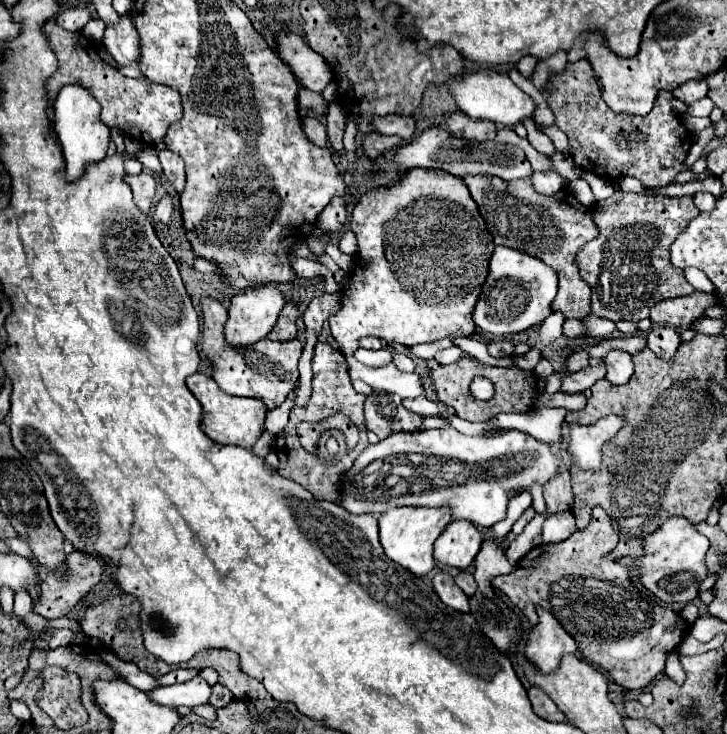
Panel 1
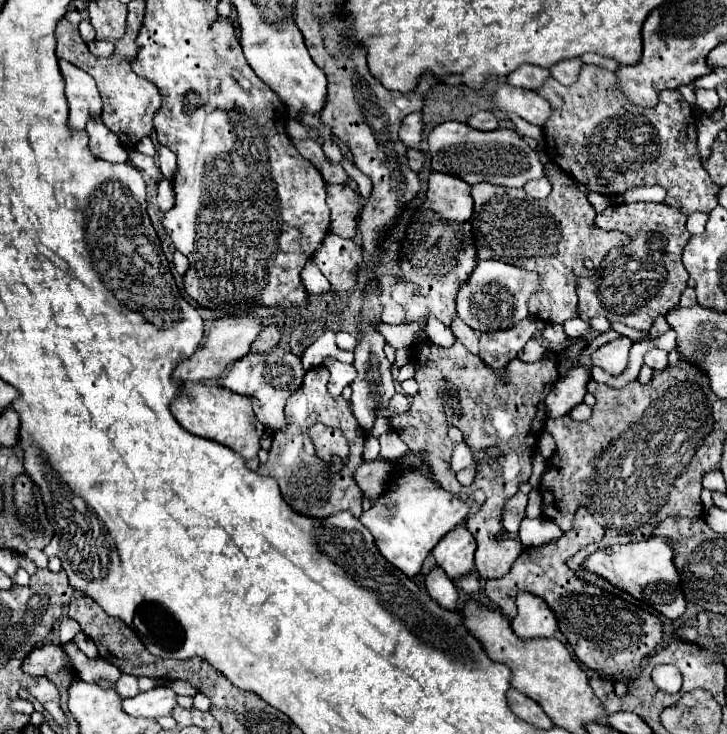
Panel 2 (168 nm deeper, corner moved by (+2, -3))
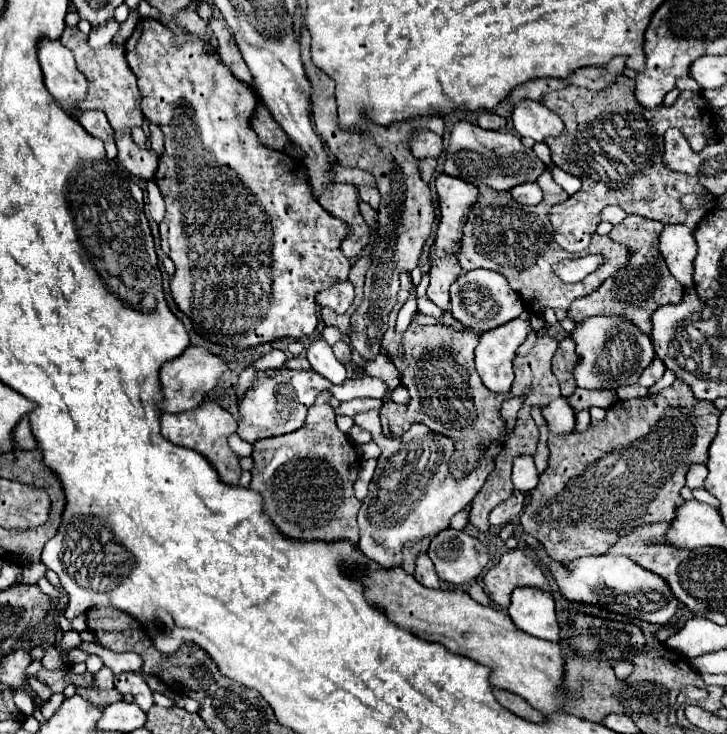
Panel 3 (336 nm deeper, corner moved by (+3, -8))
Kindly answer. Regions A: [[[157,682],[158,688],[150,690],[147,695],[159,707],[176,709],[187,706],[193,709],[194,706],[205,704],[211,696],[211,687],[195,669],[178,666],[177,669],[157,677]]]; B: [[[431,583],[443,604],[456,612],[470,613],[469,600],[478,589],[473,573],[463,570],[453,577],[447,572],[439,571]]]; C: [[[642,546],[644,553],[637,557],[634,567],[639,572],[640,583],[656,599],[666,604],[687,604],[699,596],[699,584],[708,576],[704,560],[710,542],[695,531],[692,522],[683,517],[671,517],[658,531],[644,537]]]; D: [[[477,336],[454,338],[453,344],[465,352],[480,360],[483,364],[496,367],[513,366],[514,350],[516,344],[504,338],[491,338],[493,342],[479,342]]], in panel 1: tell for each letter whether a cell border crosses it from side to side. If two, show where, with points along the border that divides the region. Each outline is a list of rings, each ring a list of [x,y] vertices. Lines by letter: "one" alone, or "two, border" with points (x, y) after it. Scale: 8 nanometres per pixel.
A: two, border (198, 675), (181, 682), (158, 687)
B: two, border (454, 577), (454, 582), (469, 597)
C: one
D: two, border (486, 342), (485, 344), (490, 355), (498, 358), (511, 357)

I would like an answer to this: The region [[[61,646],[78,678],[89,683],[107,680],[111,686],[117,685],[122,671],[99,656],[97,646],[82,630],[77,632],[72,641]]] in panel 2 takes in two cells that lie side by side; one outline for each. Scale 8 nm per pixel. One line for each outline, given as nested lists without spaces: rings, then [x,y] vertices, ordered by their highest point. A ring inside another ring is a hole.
[[[82,630],[77,632],[72,641],[74,641],[77,648],[85,653],[87,657],[97,658],[97,656],[99,656],[97,646],[95,646],[95,643],[93,643],[92,639],[88,637],[88,635]]]
[[[74,641],[61,646],[69,657],[69,662],[73,664],[78,678],[89,683],[107,680],[111,686],[117,685],[122,671],[115,664],[100,656],[97,656],[97,658],[87,657],[85,653],[77,648]]]

